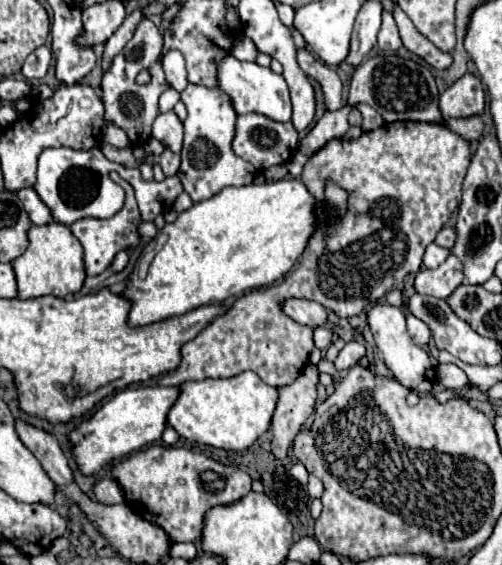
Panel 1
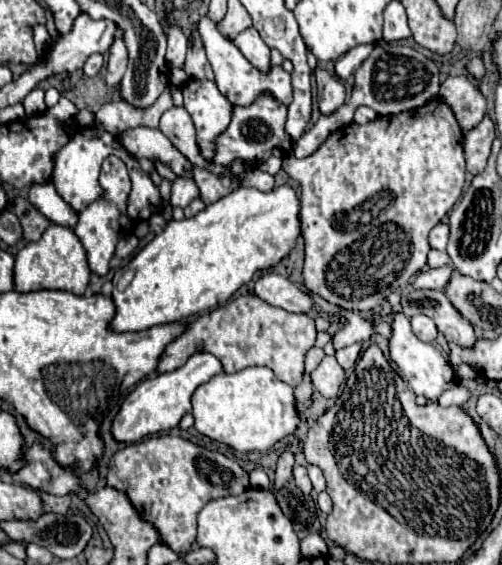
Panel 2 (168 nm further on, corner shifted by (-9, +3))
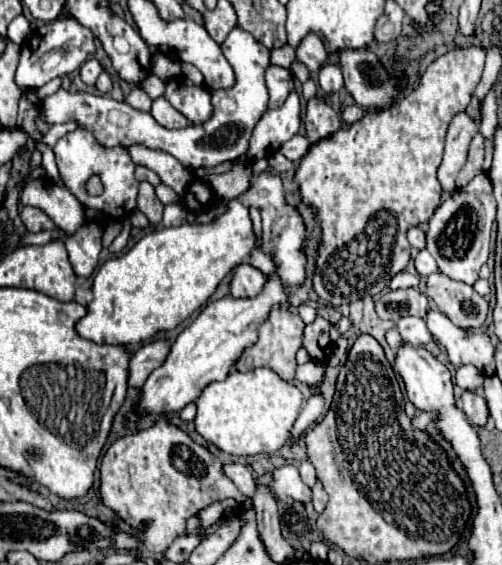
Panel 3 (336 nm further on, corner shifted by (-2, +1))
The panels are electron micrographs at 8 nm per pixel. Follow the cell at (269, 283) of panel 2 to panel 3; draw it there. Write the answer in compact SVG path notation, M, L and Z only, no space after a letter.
M240 263L232 269L230 293L232 297L250 297L262 289L264 275L250 263Z

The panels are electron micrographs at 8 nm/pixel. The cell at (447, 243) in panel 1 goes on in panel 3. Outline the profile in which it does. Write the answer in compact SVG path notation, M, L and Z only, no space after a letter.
M412 227L412 229L408 231L408 241L410 241L412 247L424 249L424 247L426 247L426 233L424 233L422 229L418 229L418 227Z

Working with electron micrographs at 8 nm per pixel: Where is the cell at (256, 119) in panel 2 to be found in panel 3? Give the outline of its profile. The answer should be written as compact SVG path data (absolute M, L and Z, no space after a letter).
M234 27L226 41L220 45L224 57L234 69L236 83L230 89L212 89L212 117L202 125L188 125L184 129L166 129L150 113L132 109L126 101L114 101L110 97L100 97L96 93L70 93L66 89L58 89L54 95L42 101L42 111L38 113L48 125L52 123L68 123L76 121L78 127L88 129L94 139L104 147L130 147L144 145L148 149L160 149L176 157L184 167L216 167L222 161L238 159L246 153L250 131L254 123L258 123L258 115L268 109L268 91L264 83L264 71L270 65L270 49L266 49L260 41L256 41L248 31Z

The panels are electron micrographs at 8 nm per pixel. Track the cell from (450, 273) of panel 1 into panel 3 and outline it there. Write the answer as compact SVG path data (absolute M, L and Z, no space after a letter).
M402 271L398 275L394 275L388 283L390 289L406 289L406 287L418 287L418 277L408 273L408 271Z

